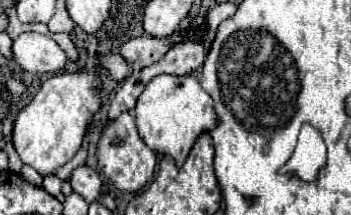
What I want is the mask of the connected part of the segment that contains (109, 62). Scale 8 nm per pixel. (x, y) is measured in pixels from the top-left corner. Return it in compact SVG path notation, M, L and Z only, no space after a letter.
M96 54L96 56L102 62L102 66L108 70L112 80L120 82L120 80L124 80L130 74L130 66L120 54Z

